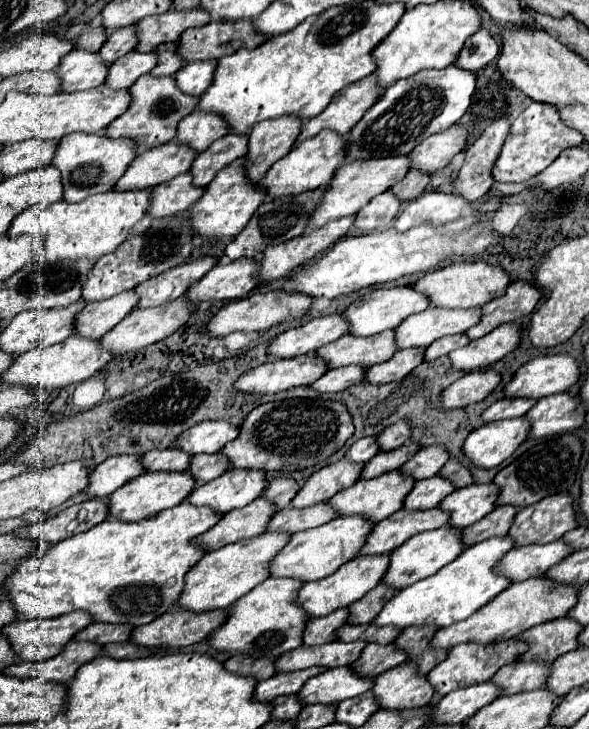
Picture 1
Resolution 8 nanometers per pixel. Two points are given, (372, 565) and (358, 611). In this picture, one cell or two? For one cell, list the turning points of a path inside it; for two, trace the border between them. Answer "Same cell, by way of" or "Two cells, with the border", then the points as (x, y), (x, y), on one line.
Two cells, with the border (348, 608), (354, 601), (364, 597), (368, 591), (371, 591), (381, 582)

